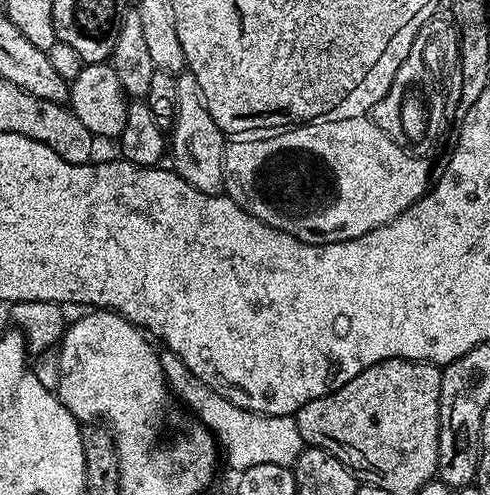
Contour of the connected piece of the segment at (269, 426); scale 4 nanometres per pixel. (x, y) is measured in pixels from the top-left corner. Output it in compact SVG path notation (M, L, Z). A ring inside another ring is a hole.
M163 349L160 357L167 385L177 397L179 394L190 405L191 412L198 417L195 419L214 435L224 455L225 465L227 462L234 472L256 468L256 464L290 466L292 460L300 456L304 443L300 436L297 417L288 414L268 416L240 408L232 404L232 400L224 400L220 392L208 388L208 384L197 378L184 364L184 360L180 360L180 356Z

